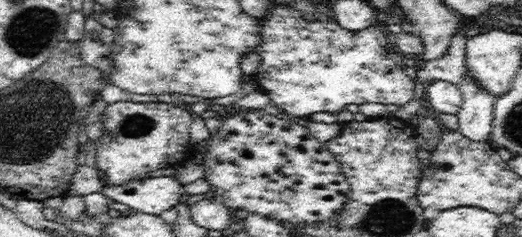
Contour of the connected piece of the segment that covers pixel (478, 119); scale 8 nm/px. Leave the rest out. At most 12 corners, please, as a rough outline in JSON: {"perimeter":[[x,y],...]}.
{"perimeter":[[470,77],[459,84],[463,103],[458,131],[487,141],[496,96]]}

